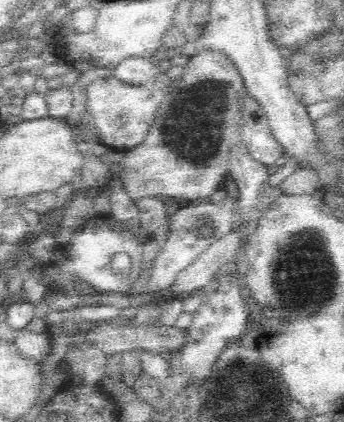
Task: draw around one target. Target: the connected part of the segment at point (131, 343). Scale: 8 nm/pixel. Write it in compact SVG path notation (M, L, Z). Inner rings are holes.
M106 324L88 331L87 339L108 358L124 351L145 349L152 353L170 351L174 353L182 347L187 338L187 329L174 326L136 327L123 324Z

